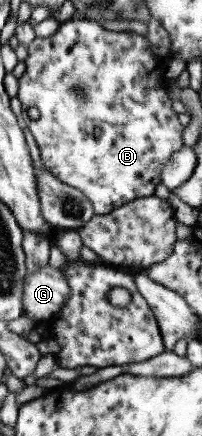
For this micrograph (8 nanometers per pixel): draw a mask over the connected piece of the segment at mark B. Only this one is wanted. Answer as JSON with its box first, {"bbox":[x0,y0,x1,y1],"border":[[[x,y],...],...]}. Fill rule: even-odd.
{"bbox":[16,18,183,215],"border":[[[70,18],[60,23],[58,30],[54,34],[46,38],[35,36],[26,48],[27,56],[24,59],[24,74],[17,79],[16,96],[21,105],[22,122],[26,124],[28,132],[30,132],[36,143],[43,167],[48,169],[54,177],[58,177],[60,181],[84,193],[84,196],[87,196],[86,199],[92,205],[94,215],[107,215],[111,210],[131,200],[154,194],[154,188],[160,182],[160,169],[162,169],[166,160],[170,158],[170,155],[178,151],[182,146],[181,134],[183,126],[178,123],[177,114],[171,108],[169,82],[163,77],[166,63],[161,60],[161,57],[151,51],[147,37],[148,34],[136,34],[133,31],[115,32],[106,30],[100,26],[100,23],[88,19]],[[30,108],[38,110],[38,118],[32,119],[28,117],[26,112]]]}

